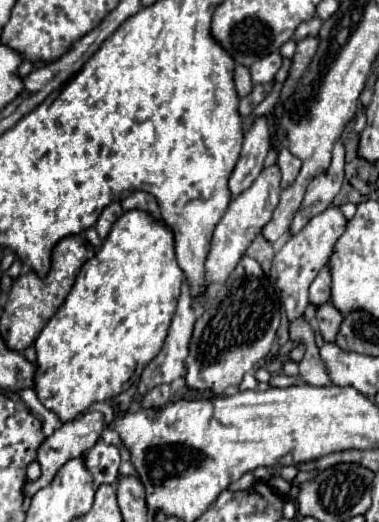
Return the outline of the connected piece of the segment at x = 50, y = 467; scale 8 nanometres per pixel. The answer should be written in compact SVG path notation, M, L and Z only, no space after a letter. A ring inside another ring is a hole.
M88 412L88 414L84 414L84 416L80 416L80 418L72 420L72 422L62 424L62 428L58 428L38 448L38 464L42 468L42 476L38 480L34 480L34 482L26 482L24 494L26 496L34 496L40 488L44 488L46 484L50 484L50 480L56 476L58 468L62 468L62 464L66 464L66 460L72 460L72 458L82 456L84 452L88 452L96 444L96 440L100 438L102 430L104 430L104 414L102 412Z

